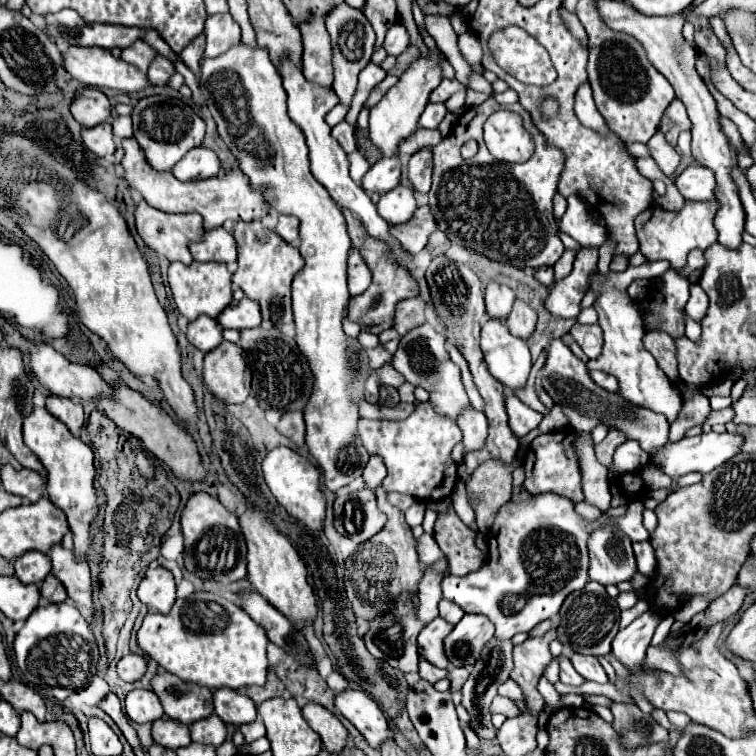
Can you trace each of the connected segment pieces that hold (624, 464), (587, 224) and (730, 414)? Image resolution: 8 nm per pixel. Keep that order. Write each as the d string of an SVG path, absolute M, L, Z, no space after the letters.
M624 441L612 459L612 467L608 469L608 479L616 479L622 473L638 473L646 467L650 455L646 455L646 451L642 451L642 447L638 447L638 443L634 441Z
M576 195L568 197L568 209L560 223L562 231L576 239L582 247L600 247L606 241L608 231L594 223L586 205Z
M726 407L726 409L722 409L722 411L712 411L710 413L710 417L708 417L708 425L716 425L716 423L730 423L734 419L734 409L732 407Z

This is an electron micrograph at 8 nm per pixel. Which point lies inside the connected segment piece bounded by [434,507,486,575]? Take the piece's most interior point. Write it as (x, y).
(458, 543)

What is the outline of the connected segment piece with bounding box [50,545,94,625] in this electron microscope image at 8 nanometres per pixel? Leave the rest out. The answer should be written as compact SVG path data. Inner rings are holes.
M54 545L50 551L52 575L56 575L68 591L68 599L76 605L84 605L88 611L88 623L92 625L94 607L92 607L92 581L90 569L82 559L76 559L72 551L62 545Z

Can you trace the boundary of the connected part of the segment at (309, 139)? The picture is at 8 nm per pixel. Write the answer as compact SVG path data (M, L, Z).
M282 57L280 59L280 75L284 79L284 89L288 93L288 115L290 119L302 129L304 137L306 137L306 145L310 149L310 163L312 163L312 175L326 187L326 191L330 193L330 197L336 201L336 205L340 209L350 209L356 217L362 219L366 231L376 237L376 239L382 239L390 245L394 257L398 263L402 263L412 275L414 275L414 263L412 263L412 257L400 247L398 241L394 241L394 237L390 237L388 229L390 225L378 215L374 203L370 201L370 197L366 195L366 191L362 187L358 187L352 179L350 179L350 173L348 173L348 157L346 153L342 151L342 147L332 139L330 135L330 127L325 121L328 111L338 105L338 97L334 95L334 91L326 91L326 87L318 87L316 83L310 83L304 79L302 71L298 67L294 67L294 63L290 63L288 57Z

